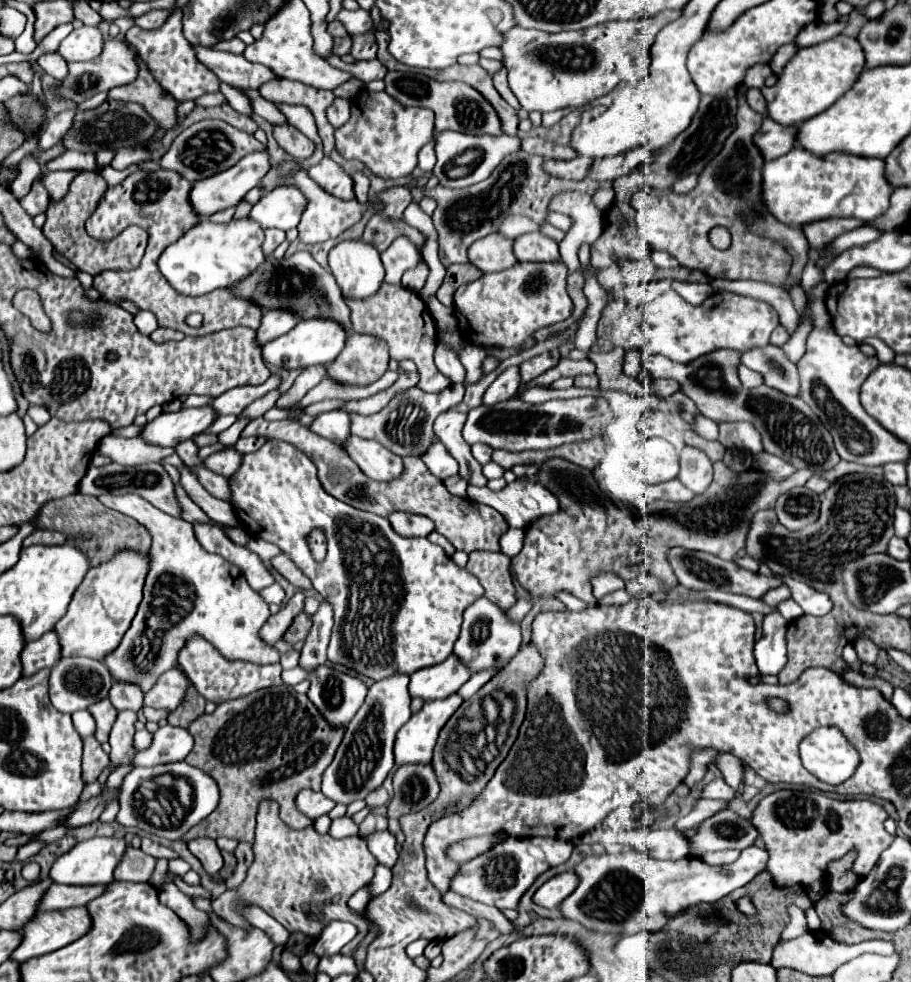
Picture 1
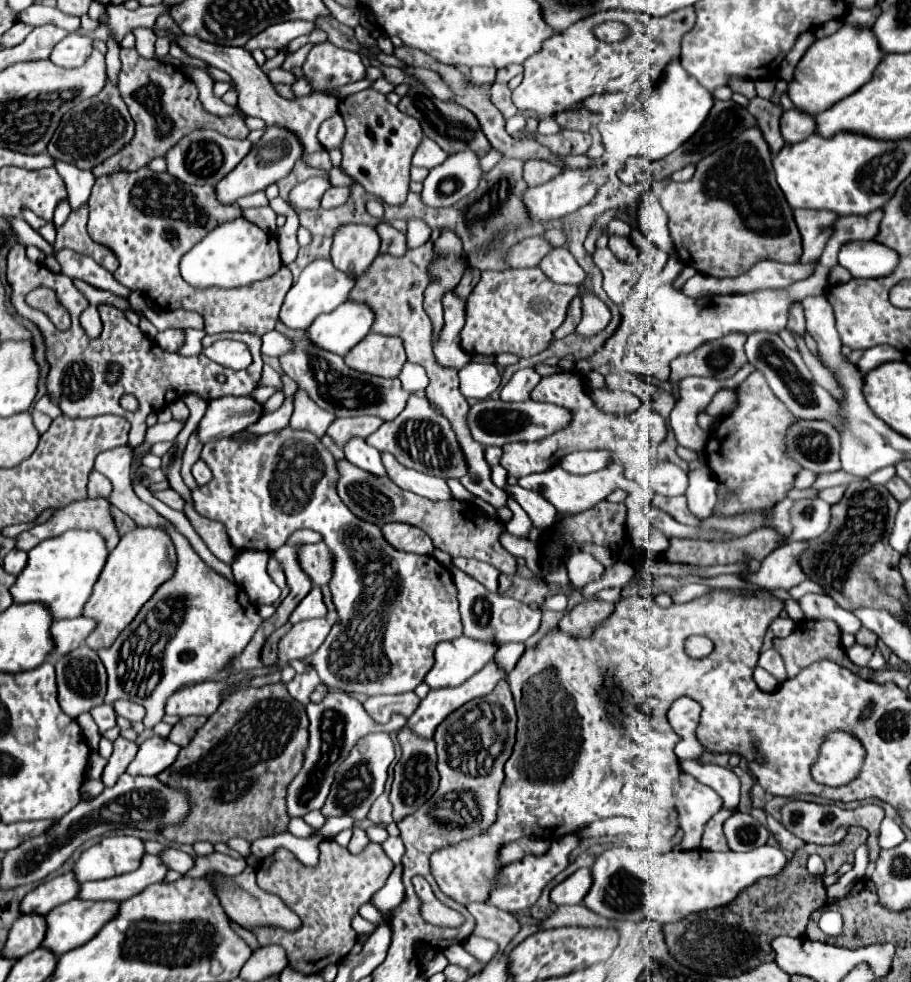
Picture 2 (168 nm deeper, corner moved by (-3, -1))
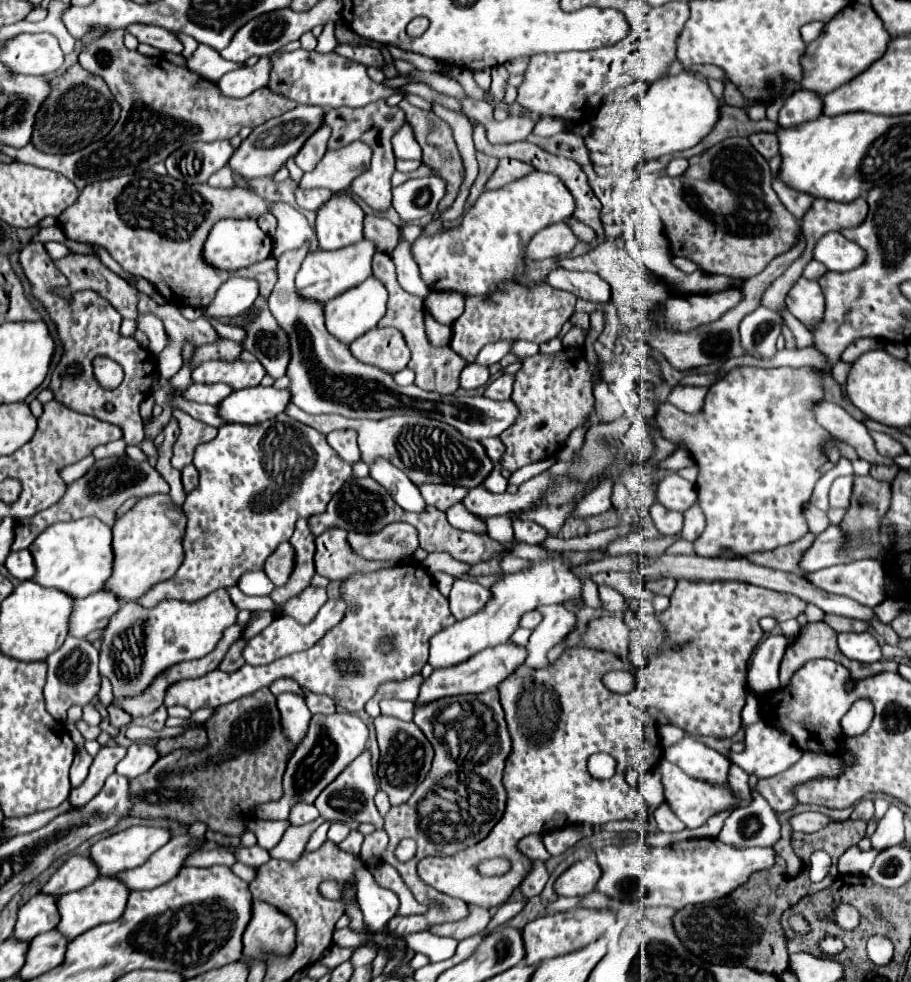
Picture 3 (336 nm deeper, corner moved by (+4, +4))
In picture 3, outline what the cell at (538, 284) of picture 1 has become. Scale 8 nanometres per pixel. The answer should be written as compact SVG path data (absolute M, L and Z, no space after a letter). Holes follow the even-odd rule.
M500 283L490 295L472 295L466 299L464 313L452 323L450 347L468 363L472 363L476 353L488 343L504 339L524 339L538 345L546 343L558 337L562 325L572 317L574 305L576 297L572 293L554 289L548 283Z

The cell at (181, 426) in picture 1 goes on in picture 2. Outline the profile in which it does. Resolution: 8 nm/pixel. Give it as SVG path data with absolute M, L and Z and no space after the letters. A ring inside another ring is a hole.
M223 396L209 400L199 424L199 440L211 442L247 430L263 416L263 406L251 396Z

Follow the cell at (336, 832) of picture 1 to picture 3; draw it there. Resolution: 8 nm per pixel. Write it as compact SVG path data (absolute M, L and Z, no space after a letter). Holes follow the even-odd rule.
M332 823L330 831L328 831L328 839L334 841L334 843L340 843L342 839L346 839L348 833L350 833L350 829L348 829L346 825L342 825L342 823Z

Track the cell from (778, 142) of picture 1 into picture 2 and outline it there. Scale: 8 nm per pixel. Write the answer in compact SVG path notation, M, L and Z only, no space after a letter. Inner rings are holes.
M789 110L781 116L781 134L787 144L805 140L815 132L815 118L811 114L799 114L799 110Z

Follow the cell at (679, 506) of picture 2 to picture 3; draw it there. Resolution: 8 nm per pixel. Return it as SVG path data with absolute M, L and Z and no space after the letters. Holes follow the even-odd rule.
M658 501L652 505L650 513L652 513L652 521L660 533L670 535L670 533L682 531L682 513L676 513L672 509L664 509L664 505L660 505Z

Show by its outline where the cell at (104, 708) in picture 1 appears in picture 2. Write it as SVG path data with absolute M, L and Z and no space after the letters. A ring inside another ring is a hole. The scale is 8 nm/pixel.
M101 704L95 710L91 710L91 716L95 720L95 724L99 726L99 732L103 734L105 730L115 726L115 710L111 704Z

